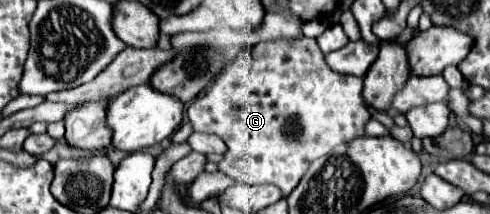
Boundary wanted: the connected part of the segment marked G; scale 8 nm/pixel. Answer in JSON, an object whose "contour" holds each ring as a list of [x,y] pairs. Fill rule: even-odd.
{"contour":[[[277,39],[271,43],[257,43],[237,61],[225,63],[211,89],[189,105],[187,115],[195,131],[215,133],[227,143],[227,157],[219,163],[219,171],[247,185],[275,185],[283,191],[283,197],[287,197],[317,157],[327,155],[335,145],[365,135],[365,125],[371,115],[363,105],[361,89],[363,77],[339,75],[327,67],[325,55],[319,51],[315,39]]]}

